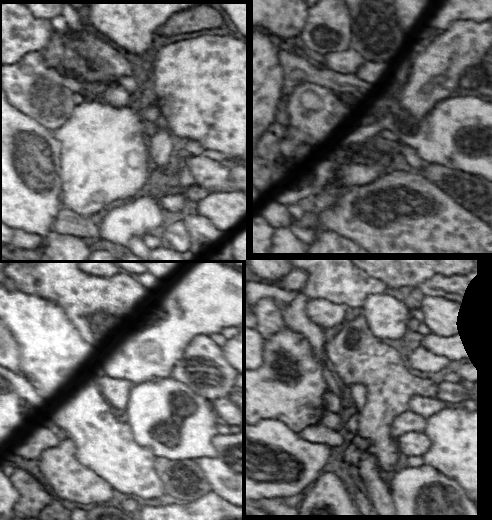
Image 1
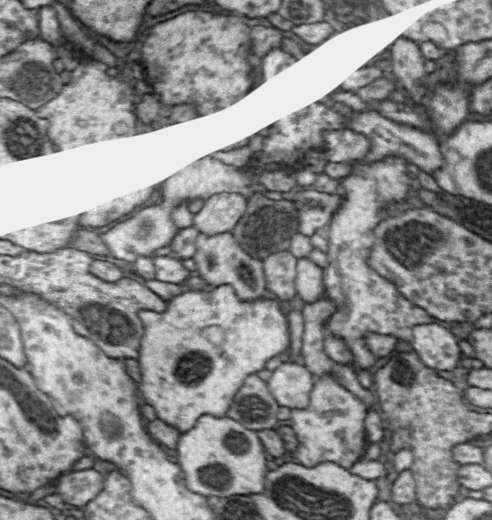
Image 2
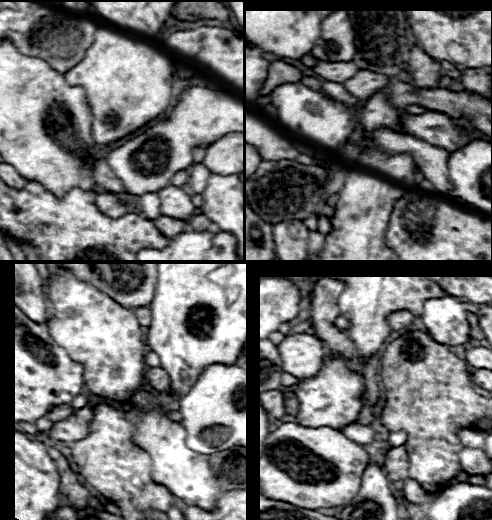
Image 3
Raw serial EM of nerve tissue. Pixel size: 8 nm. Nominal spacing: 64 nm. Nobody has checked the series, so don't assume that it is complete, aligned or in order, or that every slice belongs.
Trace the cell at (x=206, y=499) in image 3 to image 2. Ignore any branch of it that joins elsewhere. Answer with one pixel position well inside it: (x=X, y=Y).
(x=76, y=375)

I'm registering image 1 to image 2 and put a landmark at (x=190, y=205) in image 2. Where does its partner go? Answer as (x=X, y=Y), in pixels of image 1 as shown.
(x=189, y=196)

